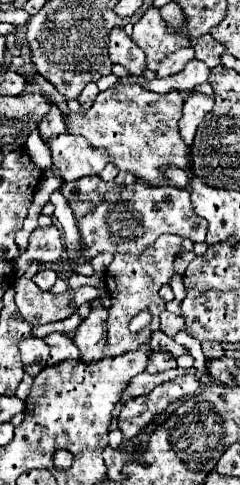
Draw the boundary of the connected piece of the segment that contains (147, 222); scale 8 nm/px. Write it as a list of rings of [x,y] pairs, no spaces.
[[[84,176],[74,182],[64,182],[62,194],[76,216],[76,224],[84,240],[84,251],[78,262],[90,262],[98,252],[140,256],[164,232],[190,238],[192,242],[204,242],[208,232],[208,222],[194,214],[190,192],[184,188],[150,186],[146,182],[124,186],[102,182],[98,176]]]

